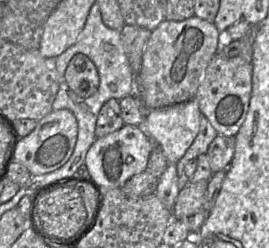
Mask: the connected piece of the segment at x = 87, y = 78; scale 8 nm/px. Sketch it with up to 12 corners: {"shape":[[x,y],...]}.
{"shape":[[84,54],[70,60],[64,79],[81,98],[99,87],[95,64]]}

